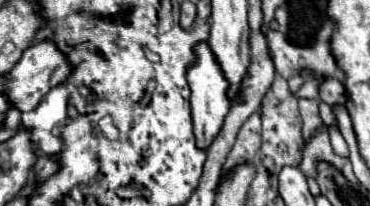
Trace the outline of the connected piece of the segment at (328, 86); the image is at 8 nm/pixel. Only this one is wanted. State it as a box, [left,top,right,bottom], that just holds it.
[319,77,343,105]

